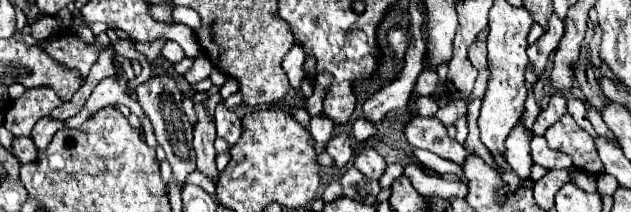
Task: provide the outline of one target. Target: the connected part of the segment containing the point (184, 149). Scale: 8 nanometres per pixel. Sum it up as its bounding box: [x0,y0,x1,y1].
[137,67,195,185]

